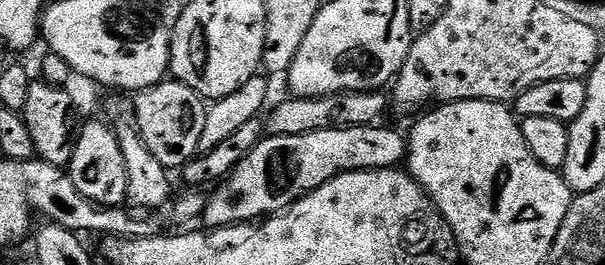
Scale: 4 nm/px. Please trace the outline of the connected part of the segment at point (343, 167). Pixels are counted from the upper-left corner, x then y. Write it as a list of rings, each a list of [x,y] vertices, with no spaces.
[[[384,125],[370,127],[350,127],[305,133],[301,137],[277,137],[267,135],[259,144],[231,171],[230,175],[210,192],[207,207],[203,211],[202,222],[211,227],[235,227],[238,223],[251,223],[266,220],[292,207],[298,199],[304,199],[309,193],[321,189],[333,177],[350,171],[380,171],[386,167],[398,168],[407,154],[407,139],[399,131]]]

